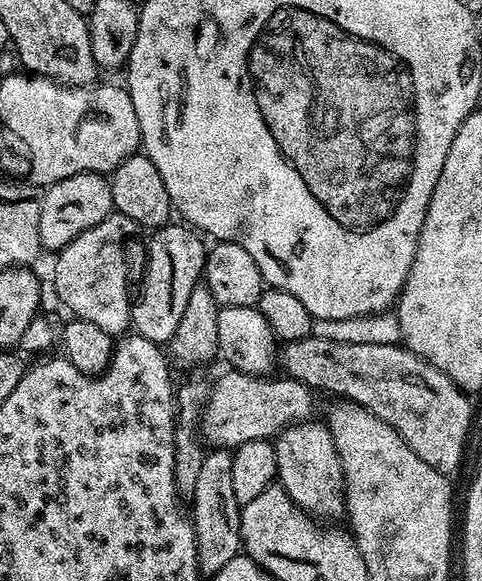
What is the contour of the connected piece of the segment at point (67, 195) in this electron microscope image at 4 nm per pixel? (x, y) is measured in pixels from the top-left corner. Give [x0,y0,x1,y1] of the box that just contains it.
[39,172,114,250]

